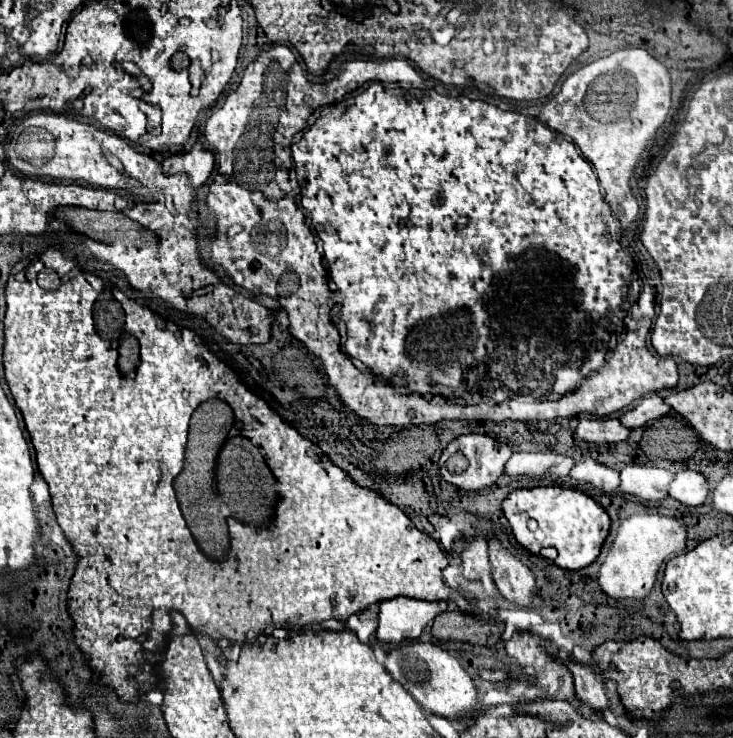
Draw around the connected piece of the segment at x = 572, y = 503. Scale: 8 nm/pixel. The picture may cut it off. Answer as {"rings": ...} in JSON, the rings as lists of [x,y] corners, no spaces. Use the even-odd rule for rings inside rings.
{"rings":[[[559,485],[515,489],[503,501],[503,511],[513,529],[515,539],[527,551],[539,555],[539,549],[555,547],[559,551],[555,565],[563,569],[573,569],[573,571],[591,565],[599,557],[611,527],[611,519],[599,501],[591,499],[583,491],[565,489]],[[531,521],[535,521],[535,529],[529,527]]]}

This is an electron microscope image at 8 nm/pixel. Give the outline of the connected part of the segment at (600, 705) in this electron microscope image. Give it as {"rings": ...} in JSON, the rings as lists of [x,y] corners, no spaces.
{"rings":[[[569,659],[567,667],[573,673],[577,697],[581,697],[595,711],[607,709],[609,701],[607,701],[607,695],[605,695],[605,681],[597,679],[597,673],[589,665],[577,663],[575,659]]]}

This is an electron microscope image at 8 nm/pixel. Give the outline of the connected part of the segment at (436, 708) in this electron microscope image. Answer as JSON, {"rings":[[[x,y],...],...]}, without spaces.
{"rings":[[[409,641],[395,645],[385,655],[385,669],[417,699],[425,713],[465,721],[465,717],[471,717],[477,711],[477,691],[471,677],[465,673],[453,653],[435,643]]]}

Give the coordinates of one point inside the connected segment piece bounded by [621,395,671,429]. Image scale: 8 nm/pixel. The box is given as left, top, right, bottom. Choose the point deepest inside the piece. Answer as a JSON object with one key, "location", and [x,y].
{"location":[653,407]}

